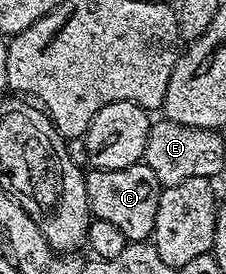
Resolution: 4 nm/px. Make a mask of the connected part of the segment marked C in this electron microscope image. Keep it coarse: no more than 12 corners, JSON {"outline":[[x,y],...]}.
{"outline":[[145,162],[85,173],[90,215],[154,235],[164,187]]}

